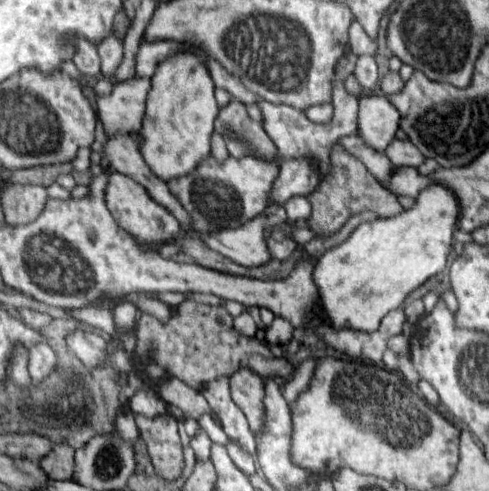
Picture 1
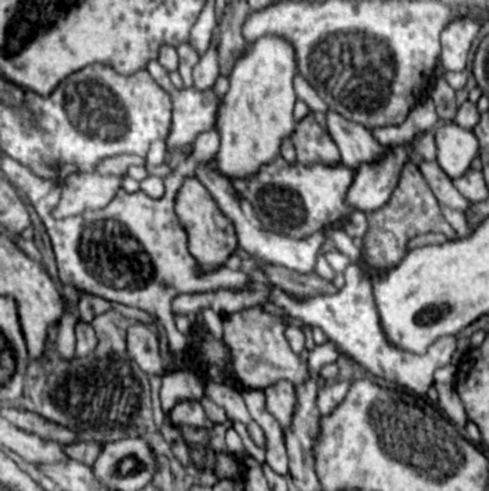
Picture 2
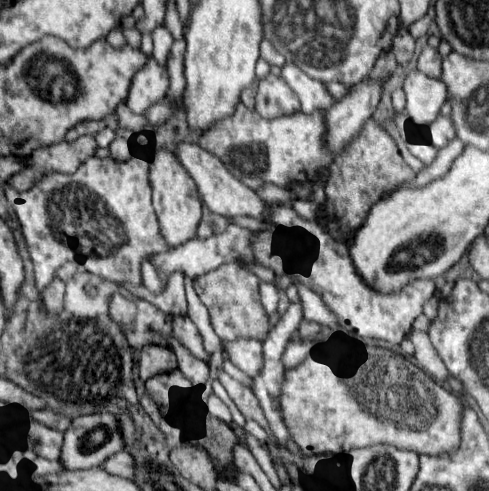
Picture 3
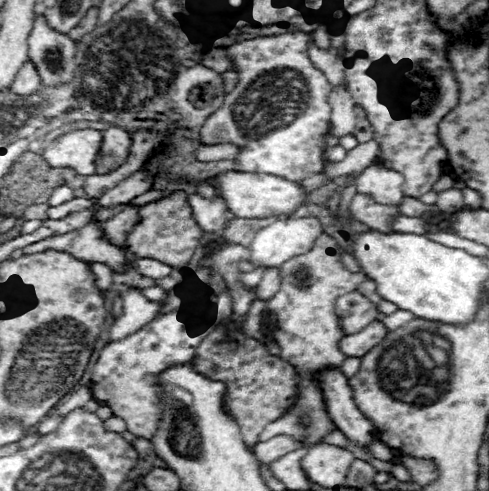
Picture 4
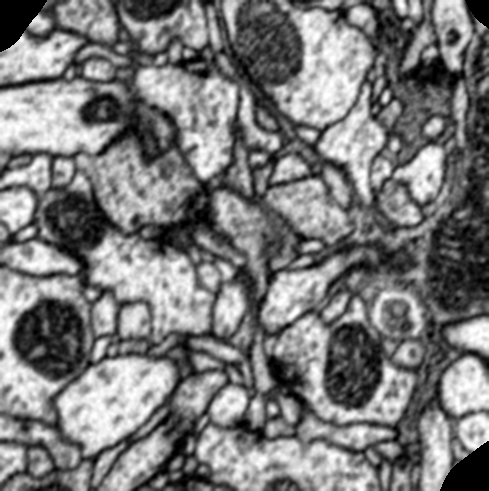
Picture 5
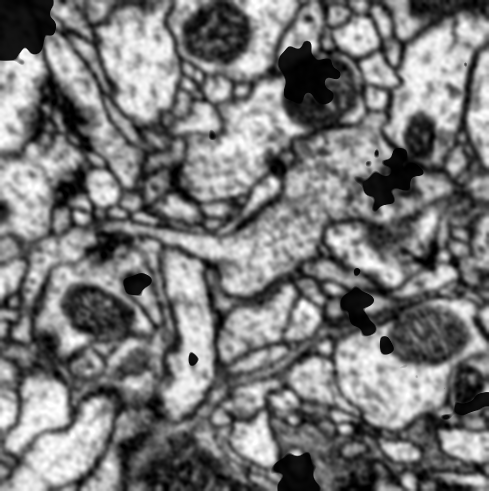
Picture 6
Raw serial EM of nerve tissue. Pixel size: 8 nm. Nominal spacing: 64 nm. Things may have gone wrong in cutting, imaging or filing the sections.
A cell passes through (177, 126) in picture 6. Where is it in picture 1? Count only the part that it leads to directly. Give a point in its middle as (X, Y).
(244, 137)

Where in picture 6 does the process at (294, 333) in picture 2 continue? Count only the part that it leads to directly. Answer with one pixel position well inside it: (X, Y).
(307, 318)

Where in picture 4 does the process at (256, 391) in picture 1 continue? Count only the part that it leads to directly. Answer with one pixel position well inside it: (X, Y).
(115, 230)

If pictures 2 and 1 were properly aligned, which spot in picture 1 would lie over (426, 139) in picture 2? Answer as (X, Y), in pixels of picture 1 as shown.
(353, 114)

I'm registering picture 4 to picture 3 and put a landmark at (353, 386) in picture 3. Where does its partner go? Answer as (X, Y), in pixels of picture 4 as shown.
(57, 334)

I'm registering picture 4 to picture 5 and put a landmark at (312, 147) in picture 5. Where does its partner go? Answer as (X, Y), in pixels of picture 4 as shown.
(110, 257)

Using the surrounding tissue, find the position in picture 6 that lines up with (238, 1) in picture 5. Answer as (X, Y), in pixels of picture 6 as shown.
(479, 316)

